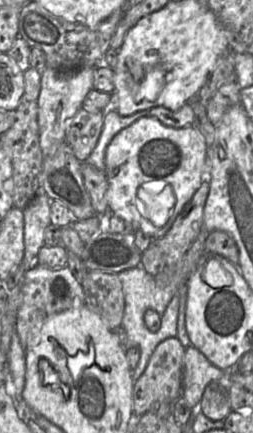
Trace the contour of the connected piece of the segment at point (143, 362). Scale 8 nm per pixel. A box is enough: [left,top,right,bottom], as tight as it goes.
[118,266,179,387]

